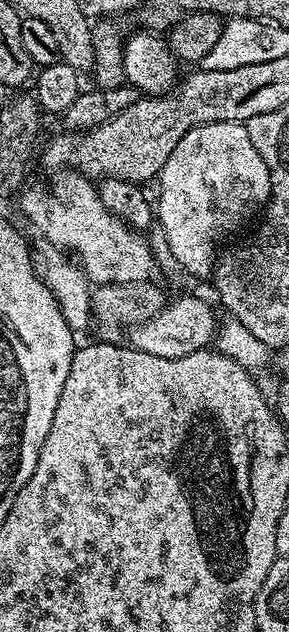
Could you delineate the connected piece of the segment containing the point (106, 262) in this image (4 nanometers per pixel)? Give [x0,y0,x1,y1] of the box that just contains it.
[19,172,154,286]

